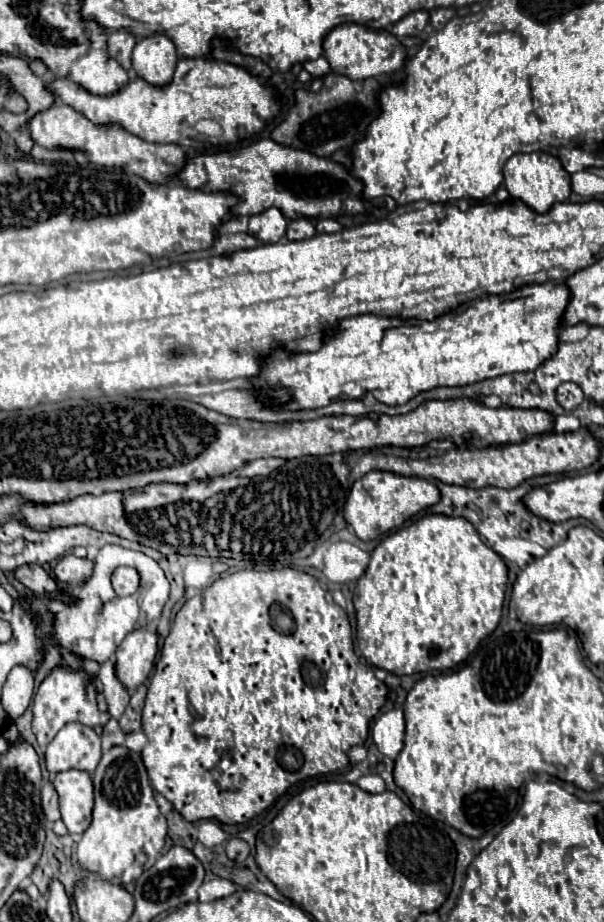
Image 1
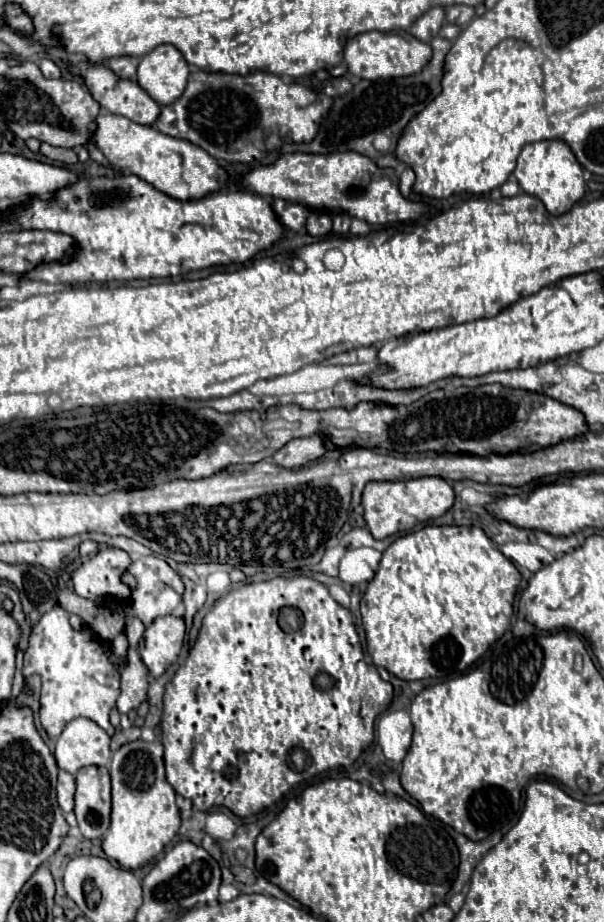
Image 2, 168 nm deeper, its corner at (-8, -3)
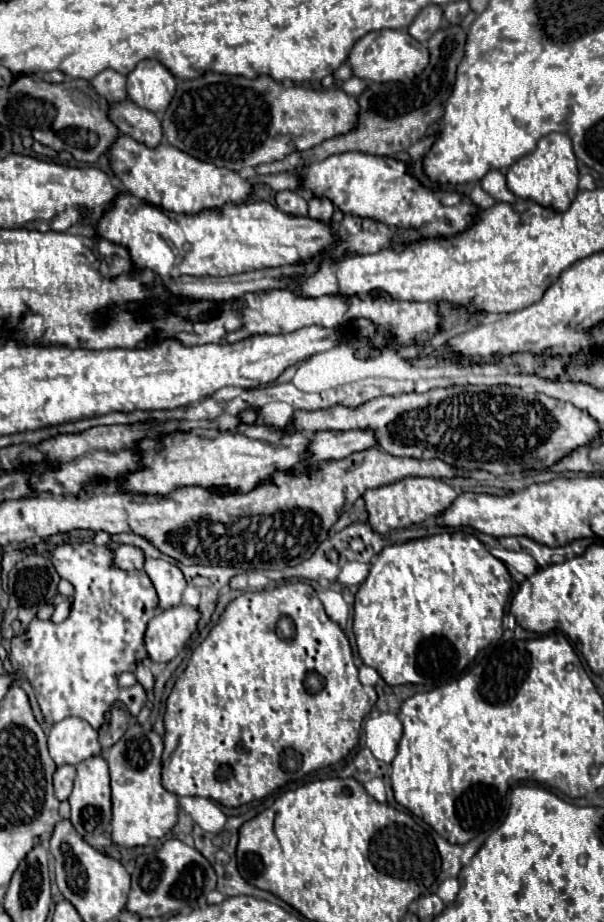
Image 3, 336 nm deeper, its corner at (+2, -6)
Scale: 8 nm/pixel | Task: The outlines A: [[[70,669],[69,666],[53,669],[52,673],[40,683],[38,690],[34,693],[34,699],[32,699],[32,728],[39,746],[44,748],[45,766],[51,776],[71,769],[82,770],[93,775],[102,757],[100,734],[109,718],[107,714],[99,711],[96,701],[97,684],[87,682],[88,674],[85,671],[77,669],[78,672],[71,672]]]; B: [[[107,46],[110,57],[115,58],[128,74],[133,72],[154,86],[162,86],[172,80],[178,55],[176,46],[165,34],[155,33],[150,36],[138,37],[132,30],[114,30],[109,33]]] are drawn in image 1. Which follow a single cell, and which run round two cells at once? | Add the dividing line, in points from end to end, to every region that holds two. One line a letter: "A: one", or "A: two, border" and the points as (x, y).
A: two, border (99, 735), (88, 725), (71, 721), (44, 748)
B: two, border (138, 37), (131, 50), (133, 71)

